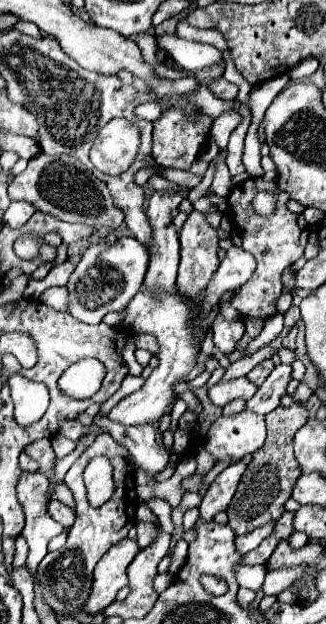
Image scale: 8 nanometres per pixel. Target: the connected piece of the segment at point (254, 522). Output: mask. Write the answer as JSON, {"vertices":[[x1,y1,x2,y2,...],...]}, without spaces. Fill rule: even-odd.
{"vertices":[[295,403,287,409,277,407,275,411,267,413,265,419,267,419,267,439,263,447,253,453,253,459,241,477,237,493,227,507,229,527,235,531,235,535,245,535,267,521,277,521,283,515,285,501,291,497,295,481,301,475,299,463,293,455,293,435,297,433,299,427,307,423,309,419,307,407,301,403]]}

